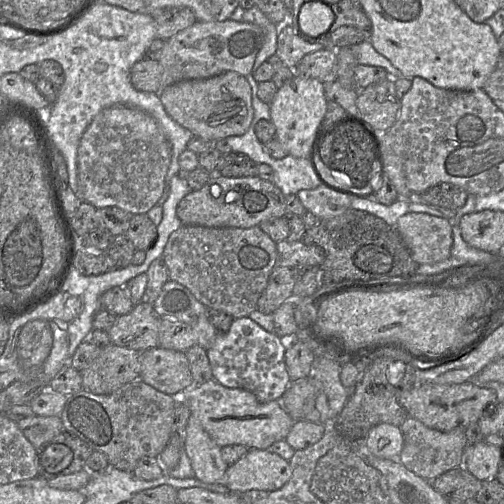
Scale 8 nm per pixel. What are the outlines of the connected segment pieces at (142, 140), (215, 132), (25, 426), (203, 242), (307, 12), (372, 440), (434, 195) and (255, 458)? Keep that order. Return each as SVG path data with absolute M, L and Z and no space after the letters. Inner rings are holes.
M115 105L99 112L83 133L77 152L80 199L97 209L118 207L132 215L147 213L164 192L171 146L148 113Z
M233 71L177 82L166 87L159 97L174 121L193 135L213 142L245 134L254 116L251 86L244 75Z
M34 414L19 419L17 423L21 432L36 450L64 431L60 416Z
M182 225L169 236L162 258L171 280L186 287L208 309L222 311L234 319L248 317L257 309L258 299L265 290L272 271L278 265L276 243L258 226L209 228Z
M305 2L299 13L300 35L319 37L330 30L334 18L331 8L323 2Z
M381 423L370 429L365 443L374 455L398 461L403 449L404 439L398 426Z
M443 182L419 193L421 204L439 209L447 219L452 219L467 200L468 193L461 187Z
M249 448L246 455L228 465L221 484L238 494L251 490L275 491L282 488L291 475L287 460L269 449Z

